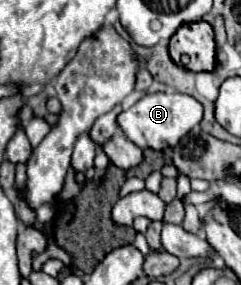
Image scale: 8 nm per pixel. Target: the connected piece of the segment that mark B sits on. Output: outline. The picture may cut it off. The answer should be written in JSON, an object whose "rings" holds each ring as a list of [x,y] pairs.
{"rings":[[[157,92],[157,94],[145,94],[129,110],[123,110],[117,116],[117,126],[123,130],[127,140],[137,144],[139,148],[165,150],[175,146],[193,126],[197,126],[201,122],[201,114],[203,106],[195,98],[179,92],[169,92],[169,94]]]}

